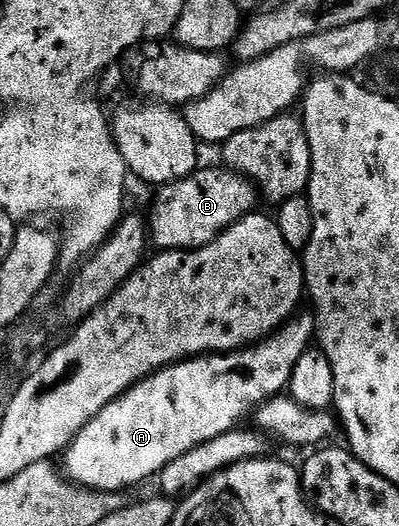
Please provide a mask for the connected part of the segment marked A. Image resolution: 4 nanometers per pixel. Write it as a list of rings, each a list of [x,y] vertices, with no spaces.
[[[296,314],[287,320],[274,335],[252,345],[242,351],[228,351],[213,355],[200,355],[193,359],[185,359],[156,371],[147,379],[130,387],[120,399],[113,400],[67,447],[61,456],[61,471],[66,478],[80,487],[91,491],[126,492],[126,487],[135,487],[146,479],[154,480],[159,472],[169,465],[169,461],[177,461],[191,449],[213,441],[225,433],[236,430],[243,418],[250,416],[253,409],[267,400],[282,396],[288,390],[293,368],[301,361],[301,353],[312,346],[317,335],[317,324],[310,314]]]

